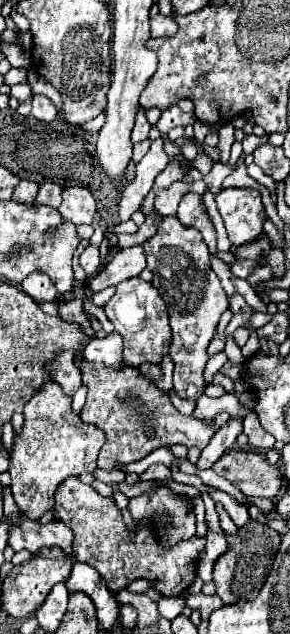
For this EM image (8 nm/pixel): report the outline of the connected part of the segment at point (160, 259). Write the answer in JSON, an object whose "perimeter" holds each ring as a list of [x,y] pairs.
{"perimeter":[[[163,217],[157,225],[157,233],[143,243],[147,269],[153,273],[153,285],[167,301],[171,315],[173,343],[171,359],[175,363],[173,387],[183,399],[199,399],[205,391],[203,371],[207,363],[207,345],[217,331],[221,313],[229,307],[229,299],[221,287],[219,277],[211,269],[211,255],[195,227],[183,225],[177,217]]]}

